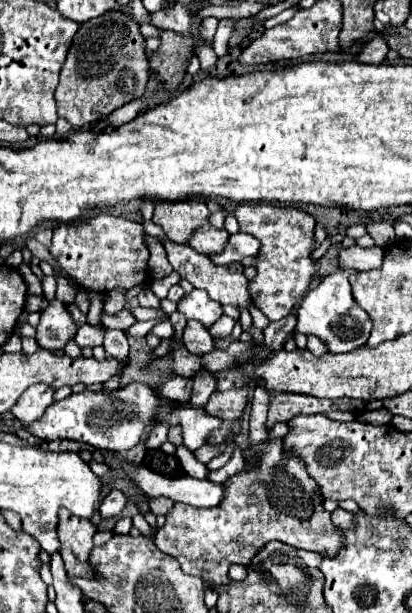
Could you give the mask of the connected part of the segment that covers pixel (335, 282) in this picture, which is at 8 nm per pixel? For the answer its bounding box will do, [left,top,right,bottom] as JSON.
[295,268,371,352]

